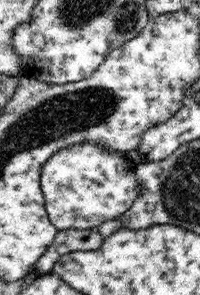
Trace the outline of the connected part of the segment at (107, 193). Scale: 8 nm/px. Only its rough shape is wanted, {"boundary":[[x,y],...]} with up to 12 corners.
{"boundary":[[96,142],[52,154],[50,224],[86,230],[138,196],[135,164]]}

